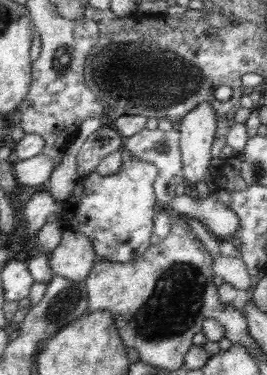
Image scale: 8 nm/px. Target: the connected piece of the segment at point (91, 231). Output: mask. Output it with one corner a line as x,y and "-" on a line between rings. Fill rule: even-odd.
131,155
120,166
116,174
104,176
96,172
90,176
80,176
73,190
73,194
64,203
64,212
60,217
64,230
85,234
93,242
96,254
108,262
130,262
140,258
148,247
153,244
154,206
158,203
153,189
154,181
158,178
158,168
150,162
140,160

